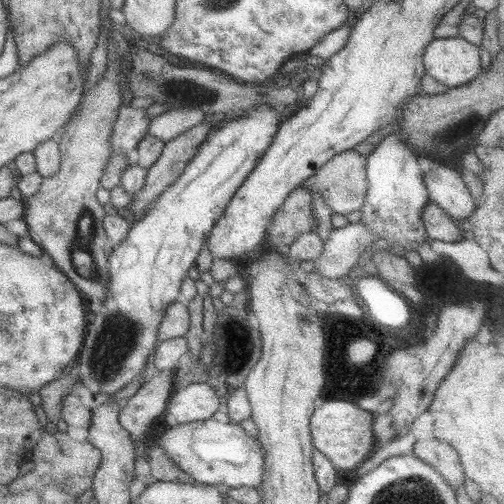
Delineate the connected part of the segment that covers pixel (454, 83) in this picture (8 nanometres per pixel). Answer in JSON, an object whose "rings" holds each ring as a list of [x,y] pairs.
{"rings":[[[458,36],[434,38],[423,56],[425,72],[452,89],[469,84],[480,74],[480,47]]]}

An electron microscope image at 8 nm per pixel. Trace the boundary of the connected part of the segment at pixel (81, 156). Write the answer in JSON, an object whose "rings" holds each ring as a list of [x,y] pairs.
{"rings":[[[110,38],[108,41],[108,68],[106,68],[103,78],[100,78],[97,84],[85,93],[77,116],[64,126],[64,130],[59,136],[59,150],[62,156],[60,169],[54,175],[43,179],[38,192],[25,200],[23,218],[27,223],[29,236],[41,247],[45,258],[66,274],[82,294],[86,294],[90,300],[98,298],[101,301],[106,298],[106,294],[109,294],[111,276],[111,272],[108,270],[109,256],[112,254],[115,244],[112,244],[102,226],[106,212],[104,206],[98,202],[96,192],[101,188],[100,178],[106,170],[106,164],[108,164],[110,156],[114,156],[113,148],[111,148],[111,135],[119,114],[119,107],[123,106],[121,76],[119,76],[122,60],[114,48],[116,45]]]}

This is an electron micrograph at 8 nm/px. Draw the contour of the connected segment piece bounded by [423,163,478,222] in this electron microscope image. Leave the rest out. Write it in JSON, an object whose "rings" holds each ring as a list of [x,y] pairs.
{"rings":[[[436,163],[432,170],[426,172],[423,179],[428,189],[430,200],[440,206],[456,222],[469,219],[476,211],[478,206],[476,198],[470,193],[470,189],[464,183],[461,174],[449,168],[448,165]]]}

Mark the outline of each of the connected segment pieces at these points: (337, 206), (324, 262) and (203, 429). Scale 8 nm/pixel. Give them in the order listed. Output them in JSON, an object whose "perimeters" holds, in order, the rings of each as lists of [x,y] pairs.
{"perimeters":[[[[354,149],[336,154],[310,178],[302,182],[301,186],[312,192],[320,193],[333,213],[348,216],[351,213],[360,211],[366,201],[369,187],[366,157],[361,156]]],[[[361,222],[333,229],[330,239],[324,242],[322,255],[314,261],[315,273],[332,279],[342,276],[348,280],[348,272],[356,268],[365,248],[376,241],[372,228],[366,228]]],[[[225,409],[218,410],[208,420],[178,424],[157,438],[158,446],[172,457],[172,461],[196,482],[223,488],[250,486],[258,488],[264,478],[264,454],[257,437],[248,435],[240,423],[230,420]]]]}

